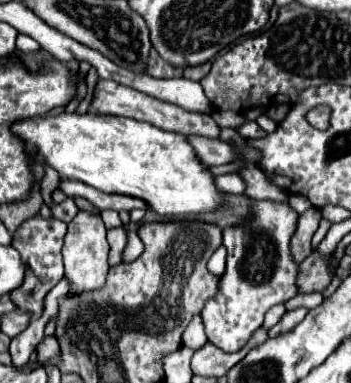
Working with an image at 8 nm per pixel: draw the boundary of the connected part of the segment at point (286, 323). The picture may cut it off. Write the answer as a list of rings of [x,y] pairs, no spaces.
[[[298,308],[298,310],[294,310],[294,312],[286,312],[286,314],[282,316],[282,320],[280,320],[274,328],[268,330],[268,336],[270,336],[270,338],[278,338],[280,334],[286,334],[288,330],[294,330],[296,324],[298,324],[300,320],[304,320],[306,312],[308,312],[308,310],[304,310],[304,308]]]

